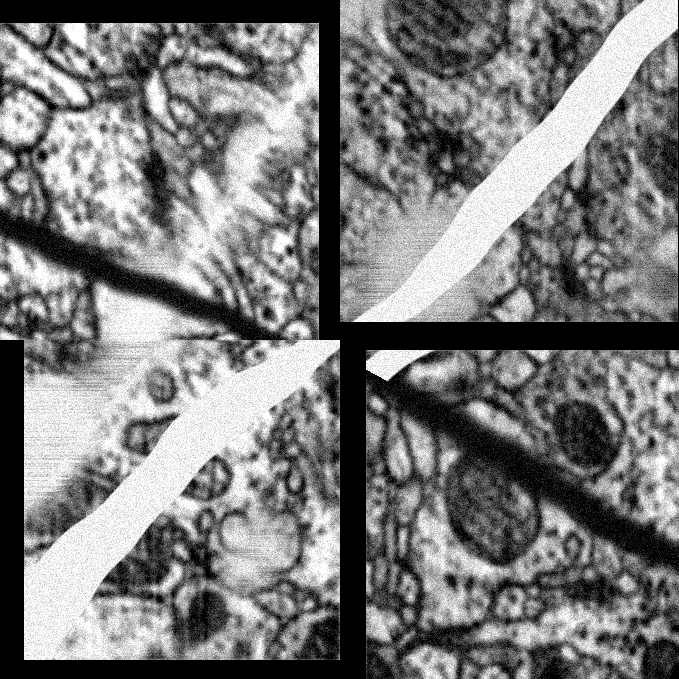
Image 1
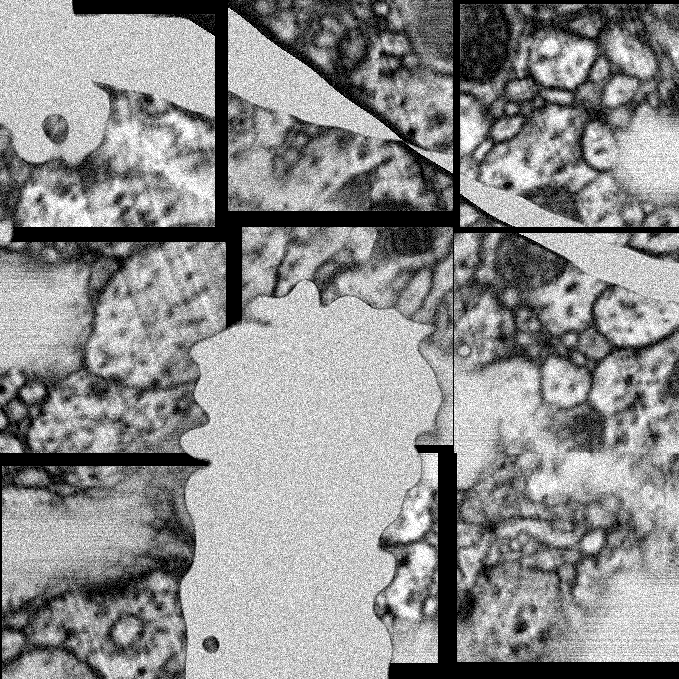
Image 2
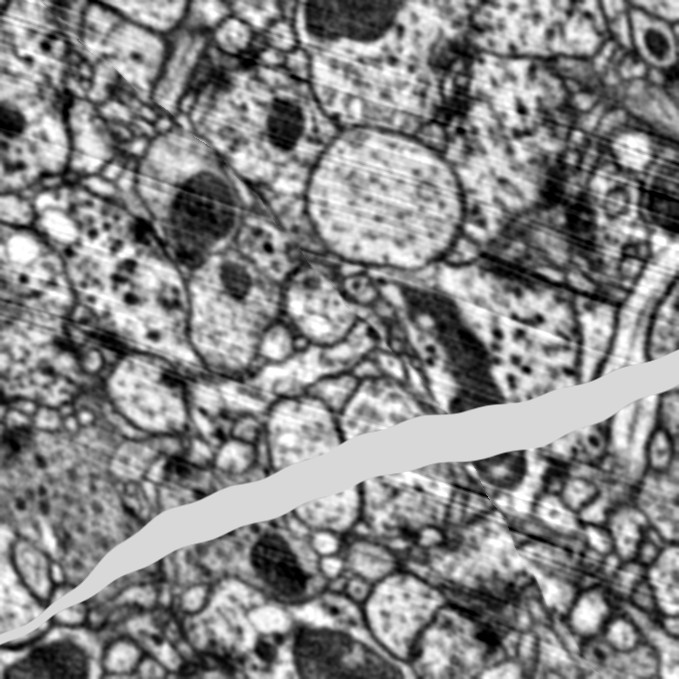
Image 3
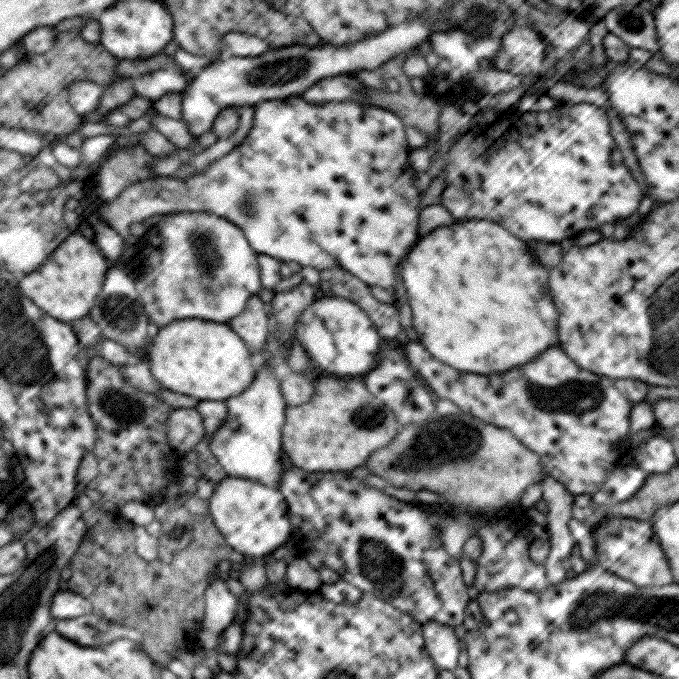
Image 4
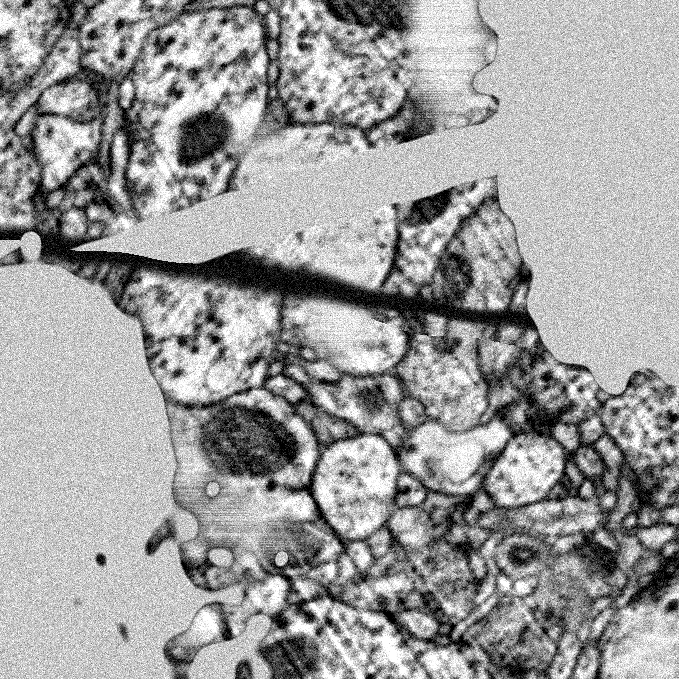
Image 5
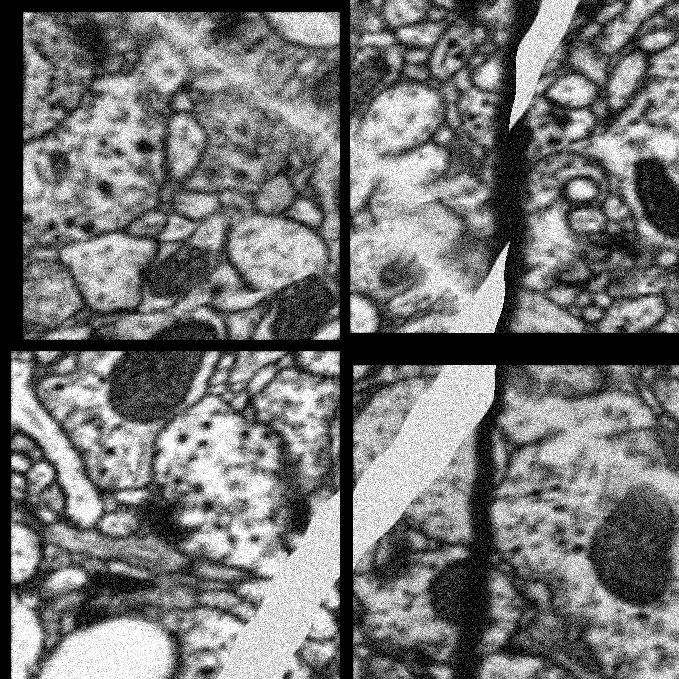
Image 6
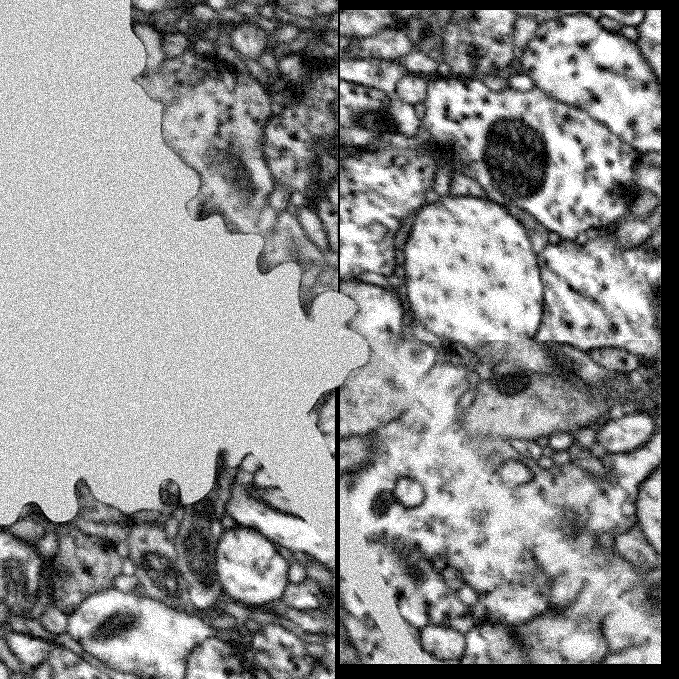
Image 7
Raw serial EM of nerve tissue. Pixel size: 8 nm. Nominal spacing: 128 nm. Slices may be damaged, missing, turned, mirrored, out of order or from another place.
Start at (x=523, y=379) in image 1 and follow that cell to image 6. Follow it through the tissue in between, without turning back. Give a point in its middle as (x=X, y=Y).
(x=274, y=196)

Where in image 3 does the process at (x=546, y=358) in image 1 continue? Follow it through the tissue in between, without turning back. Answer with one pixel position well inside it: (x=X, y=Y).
(x=212, y=401)

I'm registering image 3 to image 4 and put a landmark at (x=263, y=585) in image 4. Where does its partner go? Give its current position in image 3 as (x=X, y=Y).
(x=67, y=374)

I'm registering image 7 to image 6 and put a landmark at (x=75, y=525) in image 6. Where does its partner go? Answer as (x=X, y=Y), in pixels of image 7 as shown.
(x=206, y=34)

